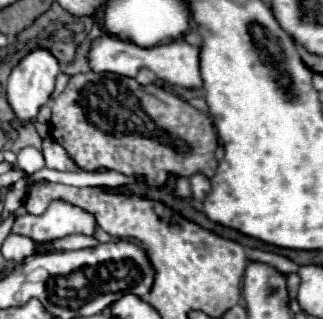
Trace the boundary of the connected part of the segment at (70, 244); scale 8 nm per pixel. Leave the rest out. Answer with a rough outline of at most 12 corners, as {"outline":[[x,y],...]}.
{"outline":[[67,236],[49,248],[79,250],[99,244],[93,236]]}

